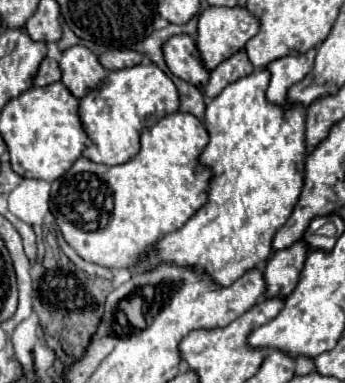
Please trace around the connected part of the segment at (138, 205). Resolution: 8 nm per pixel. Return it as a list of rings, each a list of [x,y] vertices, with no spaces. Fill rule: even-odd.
[[[171,113],[159,119],[153,127],[141,129],[139,153],[123,163],[105,167],[87,157],[79,157],[75,165],[57,181],[51,183],[51,213],[63,239],[89,263],[111,269],[125,269],[139,261],[139,257],[163,235],[177,231],[187,219],[207,203],[207,189],[211,173],[199,165],[199,153],[207,145],[209,135],[203,123],[191,113]]]

